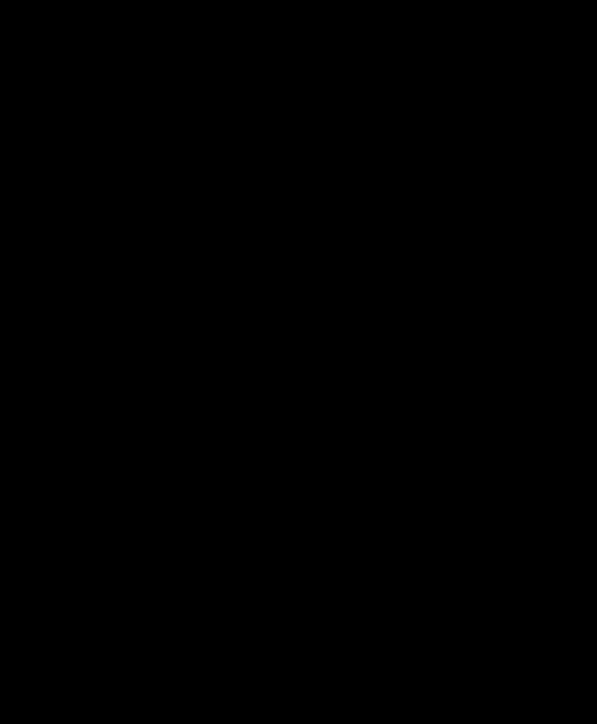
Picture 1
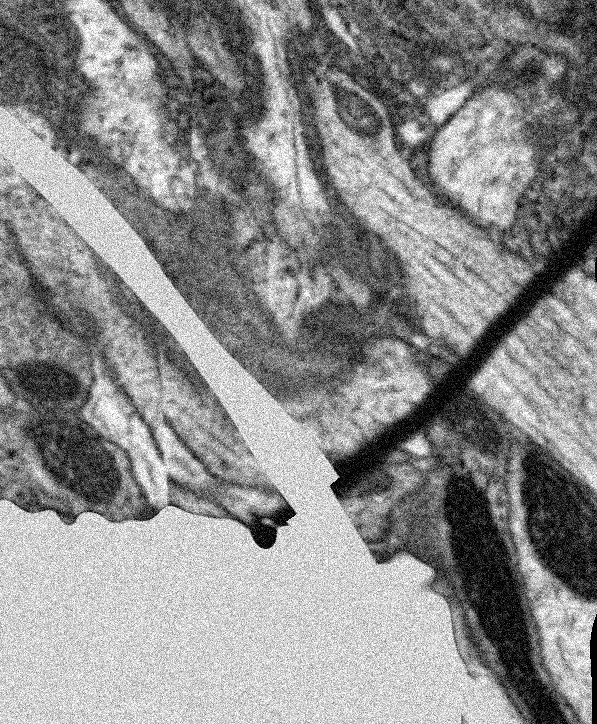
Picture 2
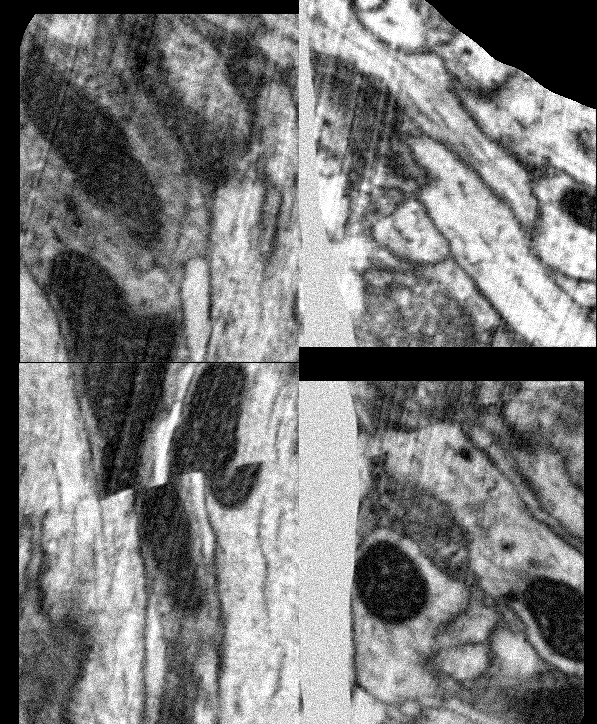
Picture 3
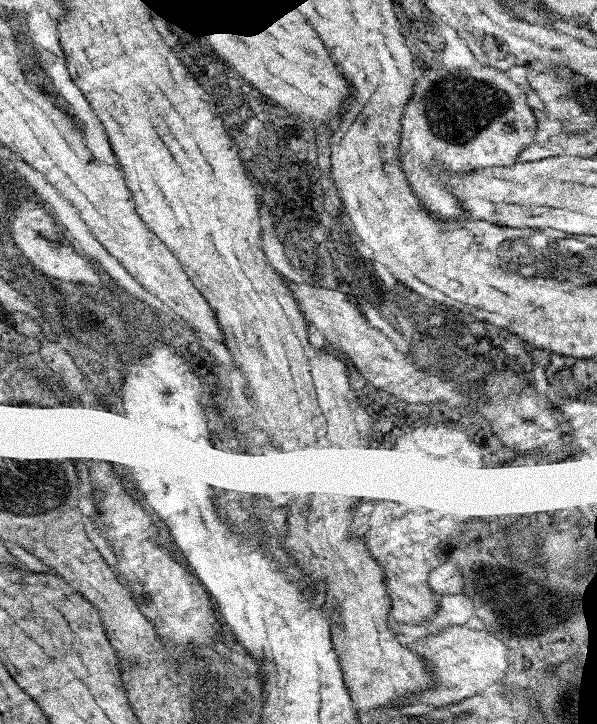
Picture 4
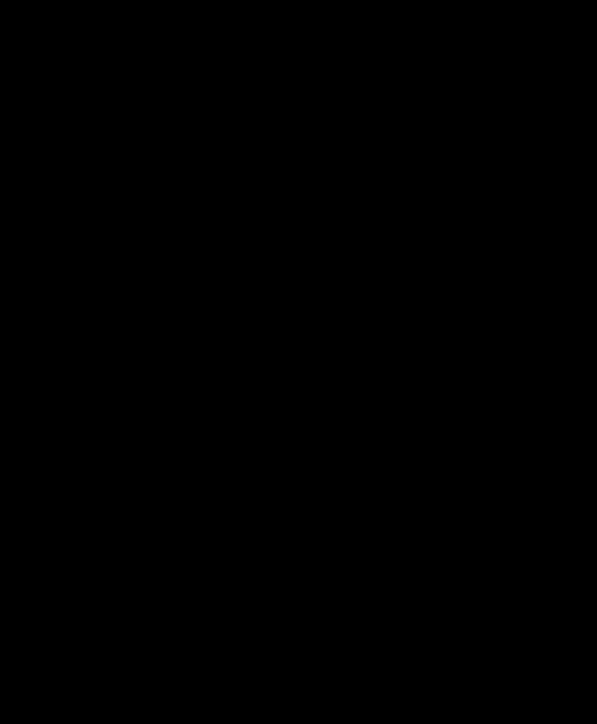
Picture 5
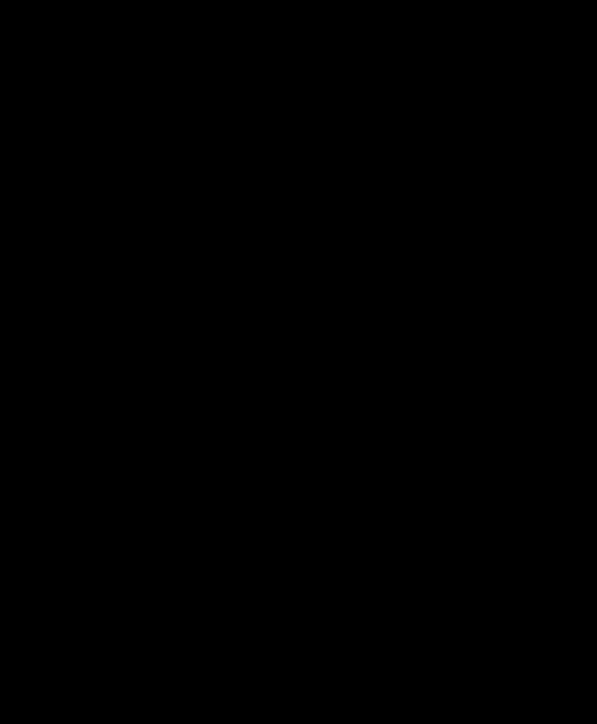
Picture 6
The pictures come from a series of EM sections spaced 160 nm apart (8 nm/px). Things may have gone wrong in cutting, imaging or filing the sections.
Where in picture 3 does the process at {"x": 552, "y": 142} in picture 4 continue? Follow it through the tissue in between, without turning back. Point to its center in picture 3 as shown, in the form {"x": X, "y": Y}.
{"x": 590, "y": 295}

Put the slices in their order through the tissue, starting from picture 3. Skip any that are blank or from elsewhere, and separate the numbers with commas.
3, 4, 2

